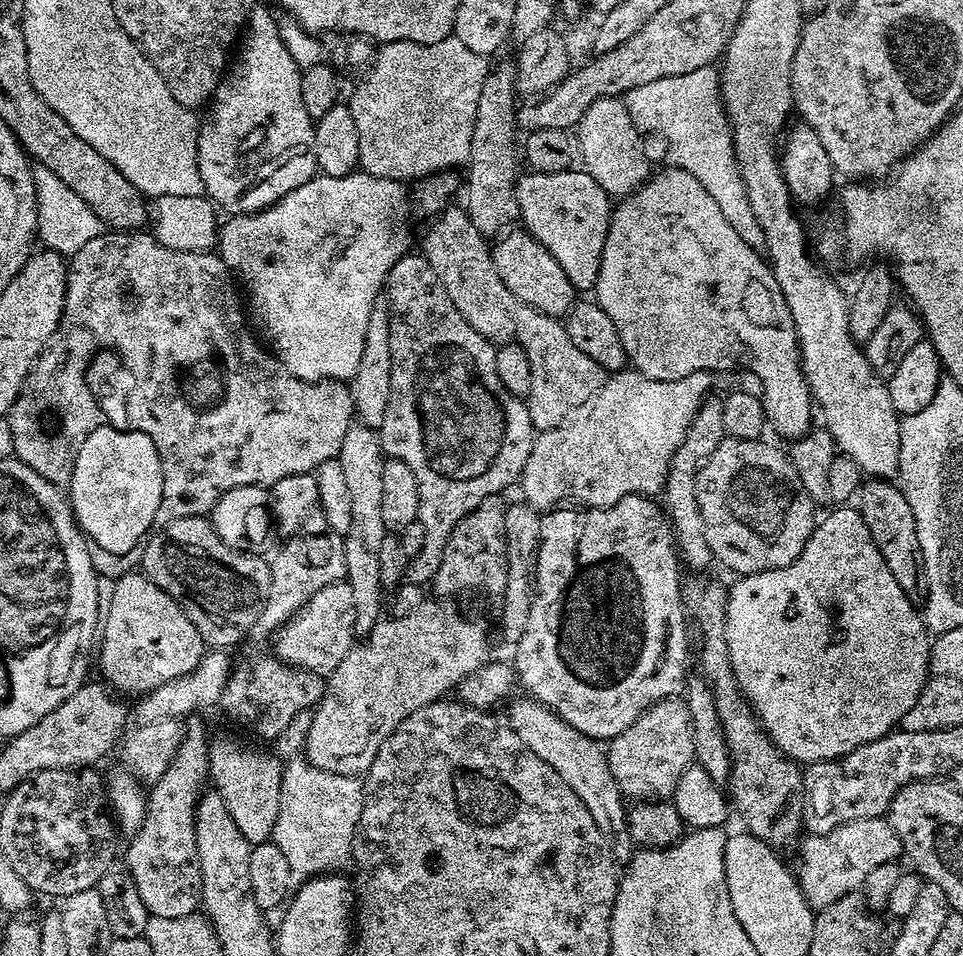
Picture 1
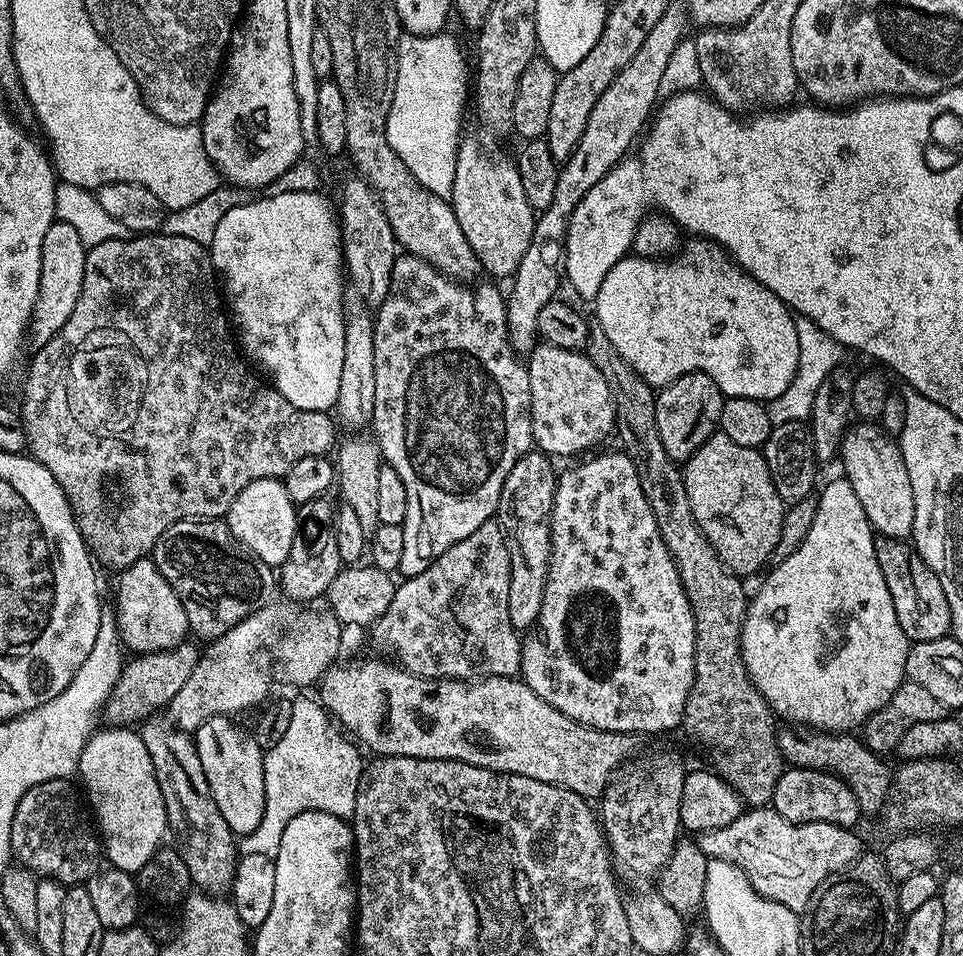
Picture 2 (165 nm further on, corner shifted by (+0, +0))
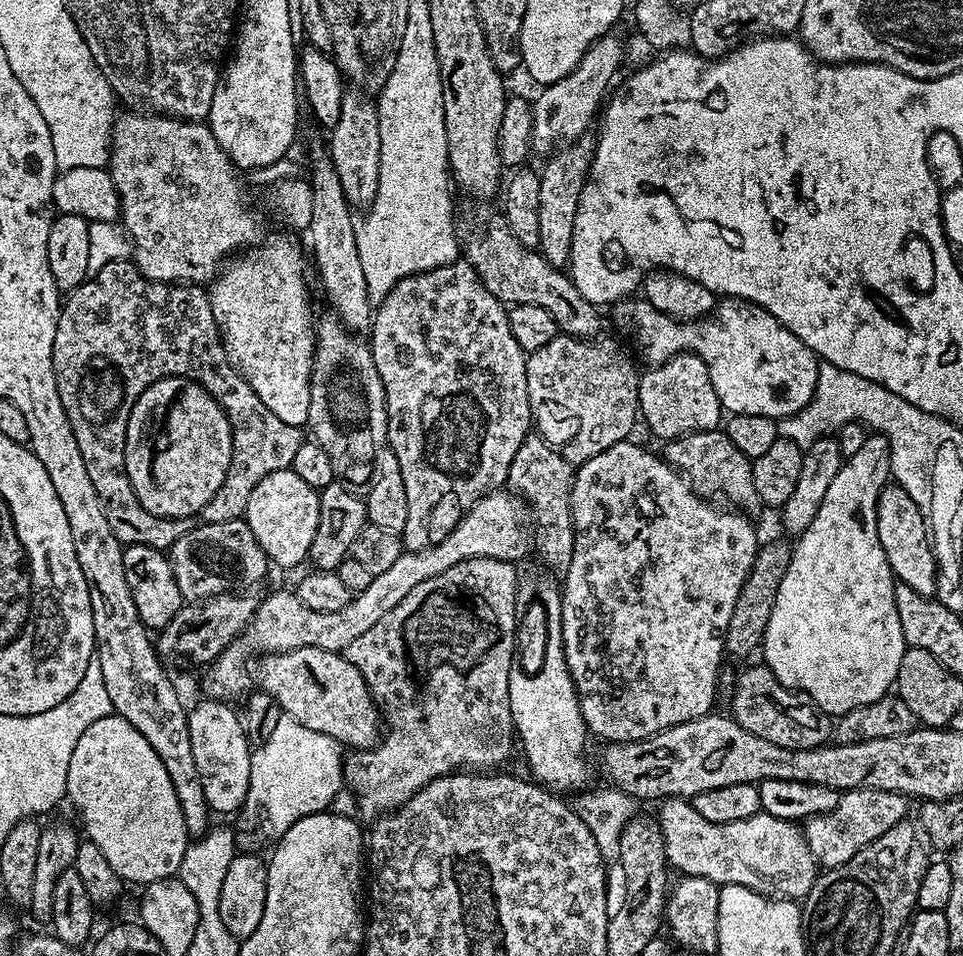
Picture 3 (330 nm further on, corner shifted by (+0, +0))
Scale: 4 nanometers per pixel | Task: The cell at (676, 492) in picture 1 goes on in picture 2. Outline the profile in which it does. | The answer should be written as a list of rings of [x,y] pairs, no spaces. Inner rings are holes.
[[[705,372],[686,374],[656,392],[658,438],[662,438],[662,446],[666,446],[666,454],[670,454],[672,460],[683,462],[690,459],[698,446],[702,446],[718,431],[725,399],[714,378]]]

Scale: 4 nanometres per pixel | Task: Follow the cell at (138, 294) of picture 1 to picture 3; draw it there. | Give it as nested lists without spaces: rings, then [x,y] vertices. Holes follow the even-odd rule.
[[[131,259],[110,262],[110,266],[102,266],[102,270],[89,275],[88,279],[84,283],[79,284],[67,299],[63,301],[60,316],[56,319],[56,333],[54,334],[54,374],[58,382],[58,394],[62,398],[62,406],[66,406],[66,418],[70,418],[70,426],[74,430],[74,438],[78,438],[78,450],[82,450],[82,458],[86,462],[86,474],[90,474],[90,482],[94,482],[94,490],[98,494],[98,498],[102,502],[102,510],[106,514],[106,522],[110,522],[110,530],[114,530],[114,538],[118,538],[120,543],[125,546],[130,544],[145,544],[151,548],[168,550],[171,549],[174,542],[178,542],[178,538],[182,534],[186,534],[194,526],[191,519],[167,520],[166,518],[147,512],[138,502],[138,498],[130,486],[130,478],[124,469],[126,422],[130,418],[130,410],[134,408],[134,402],[142,394],[142,390],[146,390],[151,384],[162,379],[163,376],[185,376],[188,380],[193,380],[195,384],[202,385],[222,406],[222,410],[228,415],[228,421],[232,427],[232,461],[228,467],[228,473],[222,482],[222,486],[218,486],[216,493],[206,502],[206,506],[202,506],[202,510],[198,514],[199,519],[205,524],[217,524],[218,522],[226,522],[227,520],[241,519],[246,506],[250,502],[250,494],[254,490],[254,486],[258,486],[258,482],[262,482],[262,478],[266,478],[266,474],[274,474],[283,468],[291,468],[294,462],[294,454],[298,454],[298,446],[302,443],[302,436],[300,436],[302,435],[301,429],[282,422],[282,418],[278,418],[271,410],[266,410],[266,405],[262,403],[262,398],[258,398],[258,394],[254,394],[254,390],[246,383],[244,377],[236,371],[236,366],[228,361],[224,342],[220,338],[220,328],[214,322],[214,314],[210,310],[208,292],[201,285],[191,282],[147,280],[138,271]]]

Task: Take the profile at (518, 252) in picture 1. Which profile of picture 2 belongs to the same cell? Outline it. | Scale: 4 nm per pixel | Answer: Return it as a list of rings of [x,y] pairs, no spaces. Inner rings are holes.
[[[461,139],[450,203],[481,269],[492,276],[515,277],[518,262],[522,262],[522,254],[526,254],[526,246],[534,238],[537,217],[530,202],[526,202],[515,159],[491,152],[476,140]]]

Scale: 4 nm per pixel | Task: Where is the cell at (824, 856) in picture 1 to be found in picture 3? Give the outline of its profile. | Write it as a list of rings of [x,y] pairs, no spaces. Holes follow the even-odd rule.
[[[684,798],[665,799],[659,808],[658,823],[664,839],[664,853],[669,865],[675,871],[677,868],[677,873],[706,878],[721,886],[726,884],[746,886],[750,890],[760,892],[763,896],[797,902],[803,901],[808,891],[812,889],[813,882],[816,881],[818,875],[816,859],[814,854],[810,854],[810,846],[806,842],[801,827],[793,821],[774,818],[762,810],[745,820],[715,824],[706,822],[706,818],[702,818],[702,814],[698,814],[698,810],[694,810],[691,802]]]

